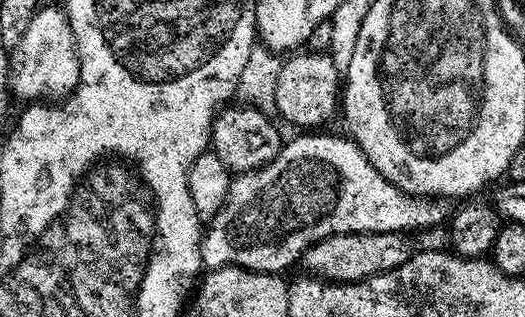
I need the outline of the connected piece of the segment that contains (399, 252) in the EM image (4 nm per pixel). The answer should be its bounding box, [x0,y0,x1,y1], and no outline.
[300,231,416,283]

